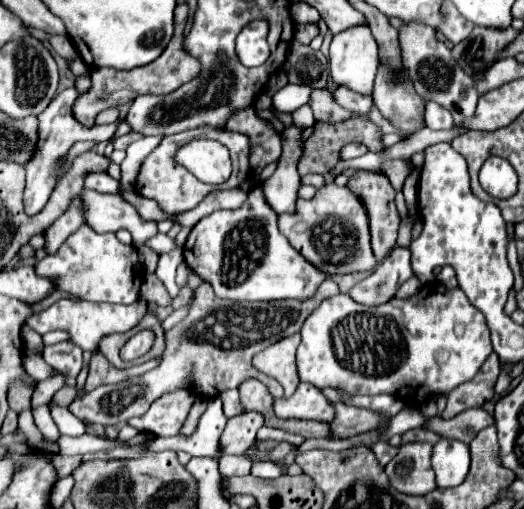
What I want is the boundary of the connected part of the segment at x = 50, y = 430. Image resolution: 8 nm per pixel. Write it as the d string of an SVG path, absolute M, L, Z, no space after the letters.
M40 406L40 408L32 410L32 414L34 414L34 422L40 428L40 432L44 434L46 442L52 444L52 446L56 446L56 442L60 438L60 432L58 432L58 426L54 424L52 416L50 416L50 408L48 406Z

